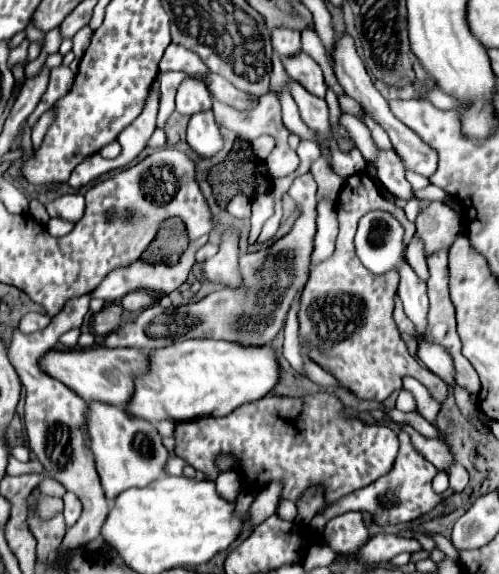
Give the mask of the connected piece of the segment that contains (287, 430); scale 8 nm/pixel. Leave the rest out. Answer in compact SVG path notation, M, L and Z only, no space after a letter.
M327 392L309 394L305 398L277 398L273 394L267 394L263 396L263 400L241 404L227 416L221 416L221 418L203 416L197 420L177 424L175 426L175 442L177 442L175 454L185 458L195 470L205 472L207 478L215 480L221 470L213 464L213 458L219 452L227 452L237 458L247 490L259 492L267 484L281 480L283 482L281 498L295 502L307 486L323 484L327 504L331 504L337 498L357 488L363 488L375 482L377 478L381 478L383 474L387 474L399 450L399 438L389 426L383 426L383 424L367 426L359 418L343 418L341 410L343 410L343 404Z

